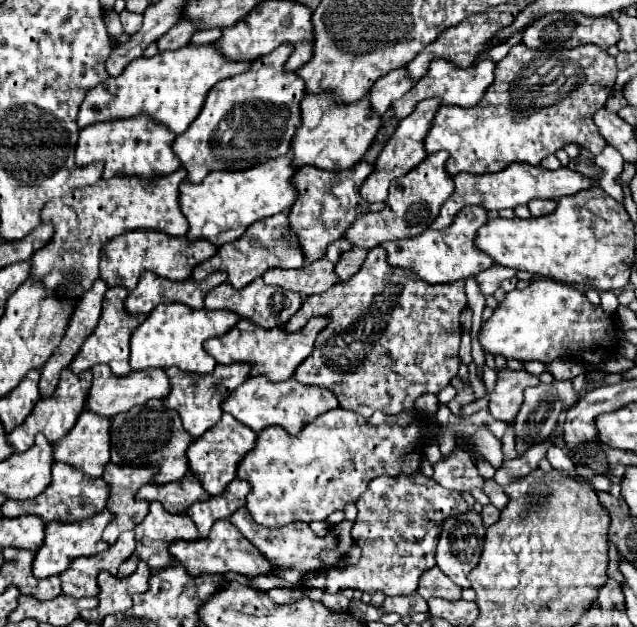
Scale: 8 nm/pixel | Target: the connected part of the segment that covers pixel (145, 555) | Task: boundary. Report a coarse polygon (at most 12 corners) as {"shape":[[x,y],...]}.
{"shape":[[151,503],[135,527],[137,549],[119,567],[131,575],[139,561],[169,567],[167,549],[177,539],[197,539],[187,515],[171,515]]}

